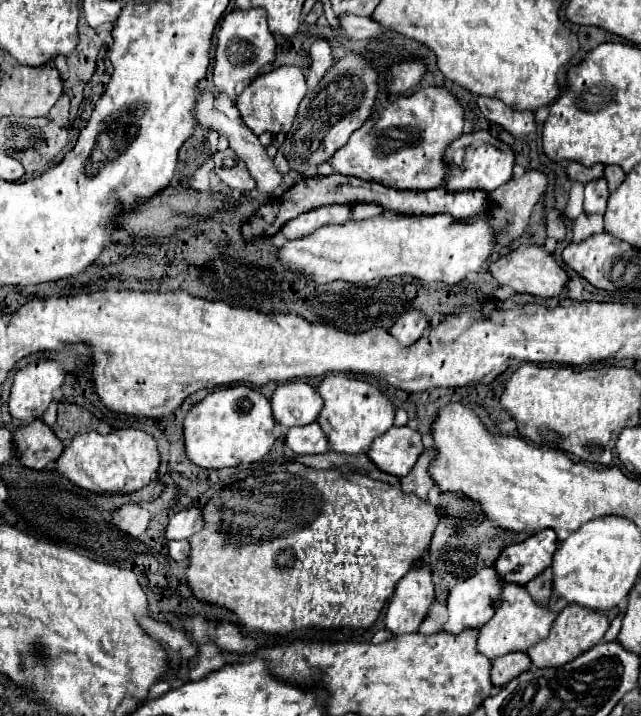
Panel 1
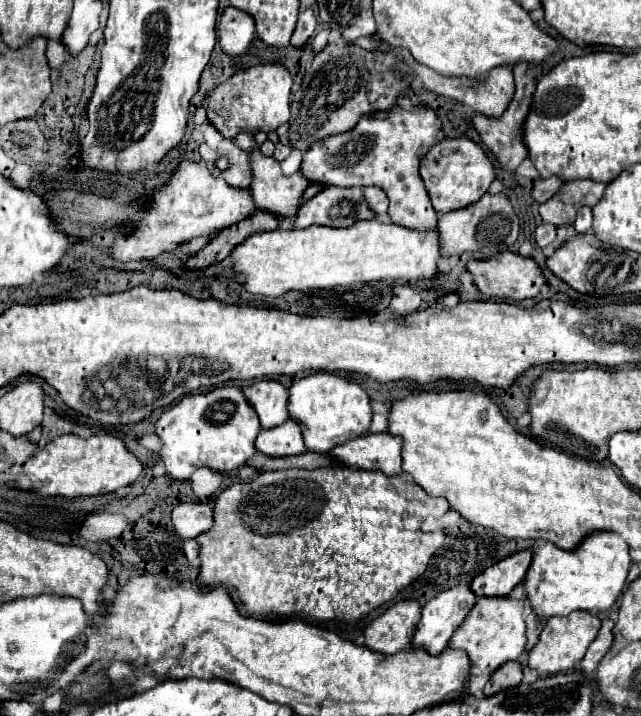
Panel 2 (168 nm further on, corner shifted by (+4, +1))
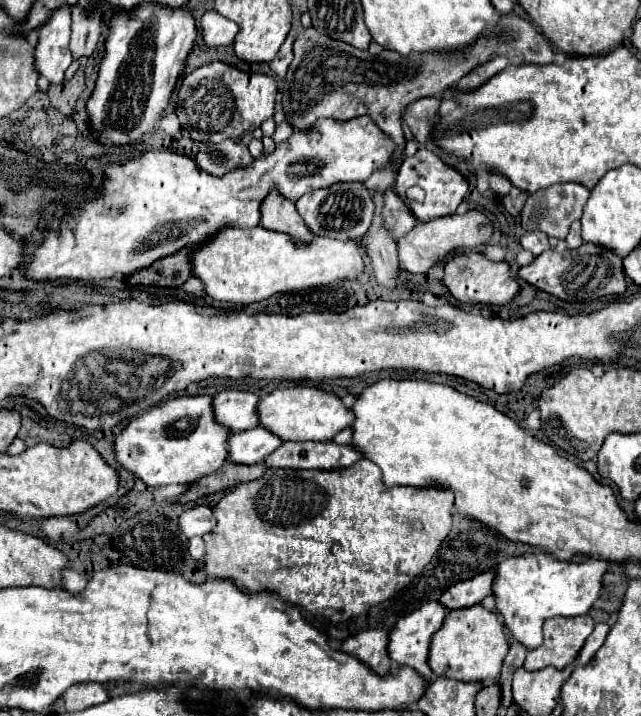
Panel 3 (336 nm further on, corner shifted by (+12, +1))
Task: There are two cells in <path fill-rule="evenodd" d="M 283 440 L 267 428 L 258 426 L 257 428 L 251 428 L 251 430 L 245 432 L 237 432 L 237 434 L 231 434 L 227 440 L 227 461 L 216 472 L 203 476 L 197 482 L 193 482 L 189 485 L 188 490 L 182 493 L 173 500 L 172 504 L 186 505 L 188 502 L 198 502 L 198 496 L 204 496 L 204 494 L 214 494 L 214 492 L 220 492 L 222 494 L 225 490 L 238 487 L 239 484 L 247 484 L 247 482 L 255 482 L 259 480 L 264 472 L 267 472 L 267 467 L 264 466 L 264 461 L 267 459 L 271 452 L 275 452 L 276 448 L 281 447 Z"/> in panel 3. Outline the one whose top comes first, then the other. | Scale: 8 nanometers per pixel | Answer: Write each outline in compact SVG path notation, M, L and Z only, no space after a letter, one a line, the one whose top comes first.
M258 426L245 432L231 434L227 440L227 461L246 466L264 463L271 452L281 447L283 440L267 428Z
M226 461L216 472L203 476L197 482L189 485L188 490L182 493L173 500L172 504L186 505L188 502L198 502L198 496L204 494L214 494L220 492L222 494L225 490L238 487L239 484L247 484L247 482L255 482L259 480L264 472L267 472L267 467L264 463L246 466L244 464L233 464Z

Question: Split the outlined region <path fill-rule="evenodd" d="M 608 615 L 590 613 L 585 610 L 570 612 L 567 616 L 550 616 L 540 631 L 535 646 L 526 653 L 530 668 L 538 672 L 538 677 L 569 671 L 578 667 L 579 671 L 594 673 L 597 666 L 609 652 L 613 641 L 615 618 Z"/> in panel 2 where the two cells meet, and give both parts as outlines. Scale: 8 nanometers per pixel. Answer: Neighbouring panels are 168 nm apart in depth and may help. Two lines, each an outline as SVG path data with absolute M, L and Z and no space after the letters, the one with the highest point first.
M585 610L570 612L567 616L550 616L540 631L535 646L526 653L530 668L538 672L538 677L569 671L580 665L586 649L595 640L601 627L602 616Z
M608 615L602 616L600 630L595 640L593 640L586 649L584 658L580 661L580 665L577 666L579 671L594 673L600 660L609 652L613 641L615 618L611 617L610 620L610 618L605 618L607 616Z

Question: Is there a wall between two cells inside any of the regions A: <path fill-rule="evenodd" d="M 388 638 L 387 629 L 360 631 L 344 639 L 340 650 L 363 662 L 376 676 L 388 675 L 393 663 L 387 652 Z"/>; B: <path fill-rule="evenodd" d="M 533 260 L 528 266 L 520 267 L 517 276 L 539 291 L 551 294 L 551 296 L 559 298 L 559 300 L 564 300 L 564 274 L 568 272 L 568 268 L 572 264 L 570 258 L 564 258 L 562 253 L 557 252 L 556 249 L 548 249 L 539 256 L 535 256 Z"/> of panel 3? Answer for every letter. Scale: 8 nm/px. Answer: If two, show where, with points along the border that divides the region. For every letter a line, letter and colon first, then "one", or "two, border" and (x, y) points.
A: one
B: one

